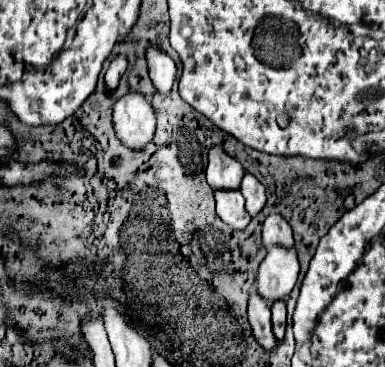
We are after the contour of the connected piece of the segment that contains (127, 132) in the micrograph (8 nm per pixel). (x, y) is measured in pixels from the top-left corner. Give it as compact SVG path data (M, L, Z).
M127 92L115 102L113 126L125 146L143 148L155 134L155 110L141 92Z

